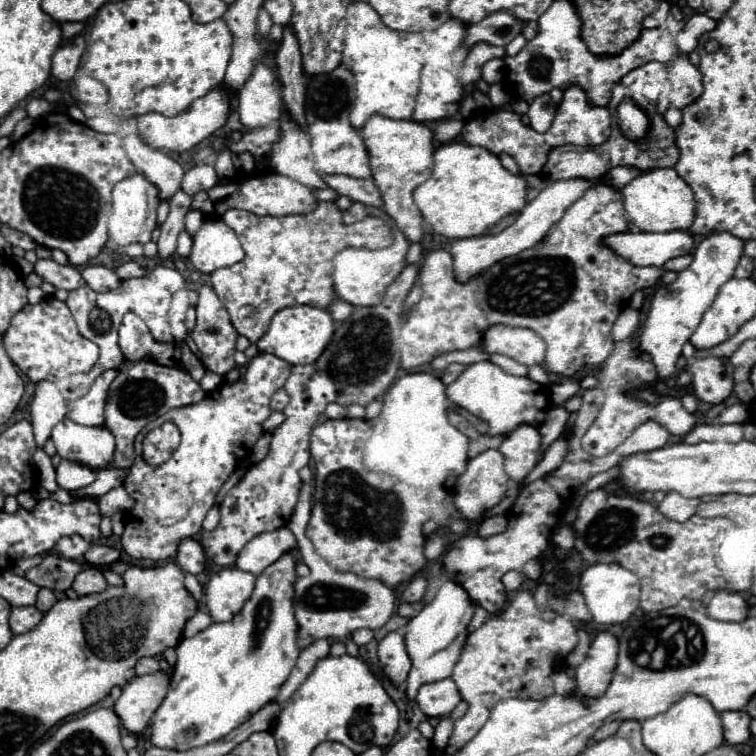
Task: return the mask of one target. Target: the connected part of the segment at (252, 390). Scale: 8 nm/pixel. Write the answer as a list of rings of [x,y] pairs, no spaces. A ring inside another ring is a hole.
[[[260,354],[256,356],[248,368],[242,380],[238,380],[236,384],[220,384],[216,390],[210,392],[210,396],[206,396],[202,402],[198,404],[190,404],[190,406],[182,406],[182,408],[174,408],[170,412],[159,416],[138,434],[135,439],[134,449],[136,457],[134,464],[130,468],[124,488],[126,492],[136,500],[136,508],[130,510],[128,520],[134,518],[144,518],[144,520],[130,520],[124,528],[122,534],[122,550],[136,560],[170,560],[176,554],[176,546],[178,546],[178,538],[184,536],[196,536],[202,528],[202,520],[206,516],[206,512],[216,503],[216,494],[222,488],[222,484],[230,478],[230,474],[238,468],[238,464],[250,454],[254,442],[260,438],[262,430],[262,422],[270,416],[270,398],[272,394],[284,386],[284,382],[290,376],[292,366],[272,354]],[[164,422],[174,422],[182,434],[182,442],[180,446],[174,450],[172,458],[162,464],[162,466],[152,466],[142,457],[143,440],[150,430],[162,425]]]

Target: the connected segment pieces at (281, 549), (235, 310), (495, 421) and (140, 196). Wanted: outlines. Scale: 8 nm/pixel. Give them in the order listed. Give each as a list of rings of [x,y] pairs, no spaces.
[[[278,528],[272,532],[262,532],[254,536],[238,554],[236,566],[240,570],[252,572],[254,576],[262,574],[266,566],[276,562],[284,552],[296,548],[296,538],[288,528]]]
[[[320,202],[310,214],[298,216],[256,216],[246,210],[230,208],[222,220],[238,234],[246,252],[244,260],[210,274],[210,284],[226,306],[239,336],[256,342],[270,324],[270,318],[286,306],[308,304],[328,308],[336,300],[332,288],[332,258],[348,248],[386,248],[392,242],[390,228],[376,216],[366,216],[356,224],[342,224],[336,202]]]
[[[490,360],[466,366],[466,370],[458,376],[458,380],[454,380],[446,388],[446,396],[454,404],[468,410],[470,414],[486,420],[490,436],[504,436],[522,422],[538,426],[546,418],[550,406],[548,390],[542,384],[536,384],[530,378],[506,374],[500,366],[492,364]]]
[[[138,172],[130,174],[130,178],[124,178],[114,186],[110,194],[110,218],[108,218],[108,234],[112,242],[120,246],[126,246],[132,242],[140,242],[140,244],[150,242],[150,234],[156,226],[157,208],[160,204],[156,194],[158,194],[158,188]]]

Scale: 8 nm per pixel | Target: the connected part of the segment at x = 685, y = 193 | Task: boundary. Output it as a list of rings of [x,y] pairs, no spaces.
[[[674,168],[650,170],[650,174],[636,176],[622,190],[626,218],[642,232],[670,232],[670,230],[688,230],[694,214],[696,202],[690,186],[678,176]]]

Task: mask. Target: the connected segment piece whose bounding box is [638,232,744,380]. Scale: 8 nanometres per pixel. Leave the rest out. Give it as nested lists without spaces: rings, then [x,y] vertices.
[[[728,232],[706,236],[696,246],[692,264],[686,270],[678,272],[678,278],[672,284],[660,286],[654,292],[650,300],[650,310],[640,328],[638,352],[650,354],[656,366],[658,380],[664,380],[676,372],[676,362],[680,358],[682,346],[688,342],[690,334],[696,330],[698,322],[702,320],[702,314],[710,308],[710,302],[714,302],[714,294],[718,292],[718,288],[734,276],[736,264],[742,256],[742,246],[744,242],[740,238],[734,238]]]

